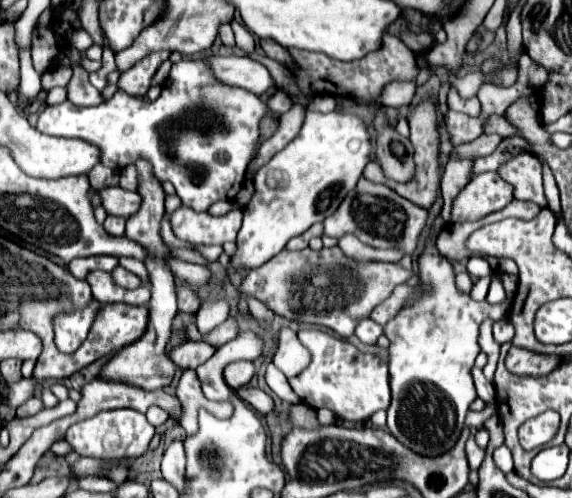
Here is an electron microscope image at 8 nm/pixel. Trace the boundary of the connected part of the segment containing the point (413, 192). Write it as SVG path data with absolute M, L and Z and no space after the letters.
M422 100L422 104L412 112L412 116L407 117L410 135L409 139L414 146L413 155L416 164L416 172L410 178L410 182L394 182L388 180L382 166L376 160L370 160L368 166L364 168L364 176L368 176L368 180L372 182L380 182L380 184L388 184L392 190L396 190L400 196L404 196L406 200L422 206L422 208L430 208L432 202L436 200L436 190L438 190L438 132L436 132L436 112L434 112L434 100Z

